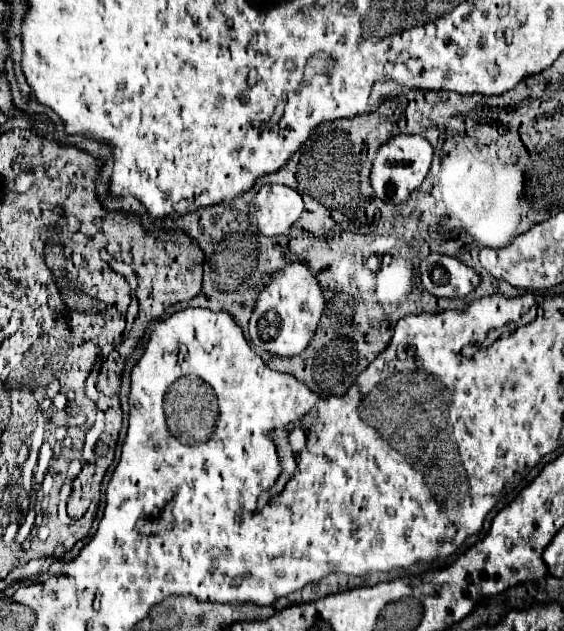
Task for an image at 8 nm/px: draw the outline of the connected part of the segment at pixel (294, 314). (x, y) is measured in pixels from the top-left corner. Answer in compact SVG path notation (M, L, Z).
M301 261L287 263L287 267L275 271L269 277L267 285L257 293L255 307L249 319L251 343L257 349L263 349L281 359L297 357L313 341L323 311L325 311L325 295L313 271Z

